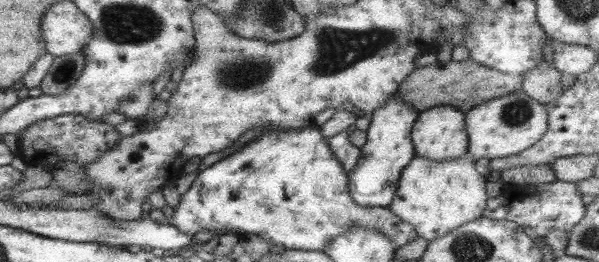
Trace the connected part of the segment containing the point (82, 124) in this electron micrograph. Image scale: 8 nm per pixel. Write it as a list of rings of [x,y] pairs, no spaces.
[[[66,114],[33,123],[28,129],[21,131],[18,137],[18,157],[28,162],[28,165],[42,166],[50,169],[60,167],[66,161],[77,162],[80,166],[89,166],[97,162],[109,152],[122,136],[115,126],[105,124],[100,120],[86,118],[81,115]]]

